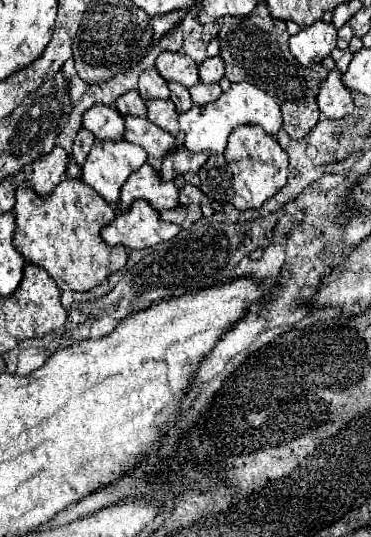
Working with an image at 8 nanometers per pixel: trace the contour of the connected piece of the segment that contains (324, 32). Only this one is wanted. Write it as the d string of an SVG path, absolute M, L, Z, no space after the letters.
M323 19L289 37L289 49L293 57L305 67L323 61L335 49L335 45L337 27L333 23L325 23Z

